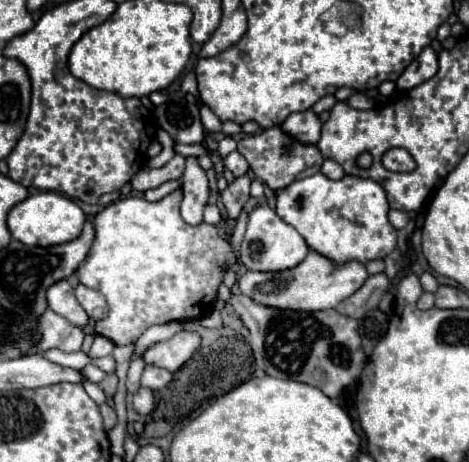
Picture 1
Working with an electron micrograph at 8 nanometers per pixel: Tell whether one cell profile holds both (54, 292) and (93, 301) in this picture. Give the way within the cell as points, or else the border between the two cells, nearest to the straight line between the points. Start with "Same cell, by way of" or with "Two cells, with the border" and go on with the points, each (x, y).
Two cells, with the border (73, 288), (74, 295), (76, 296), (78, 303), (80, 303), (80, 305), (84, 308), (84, 311), (86, 311), (88, 317), (91, 320)

